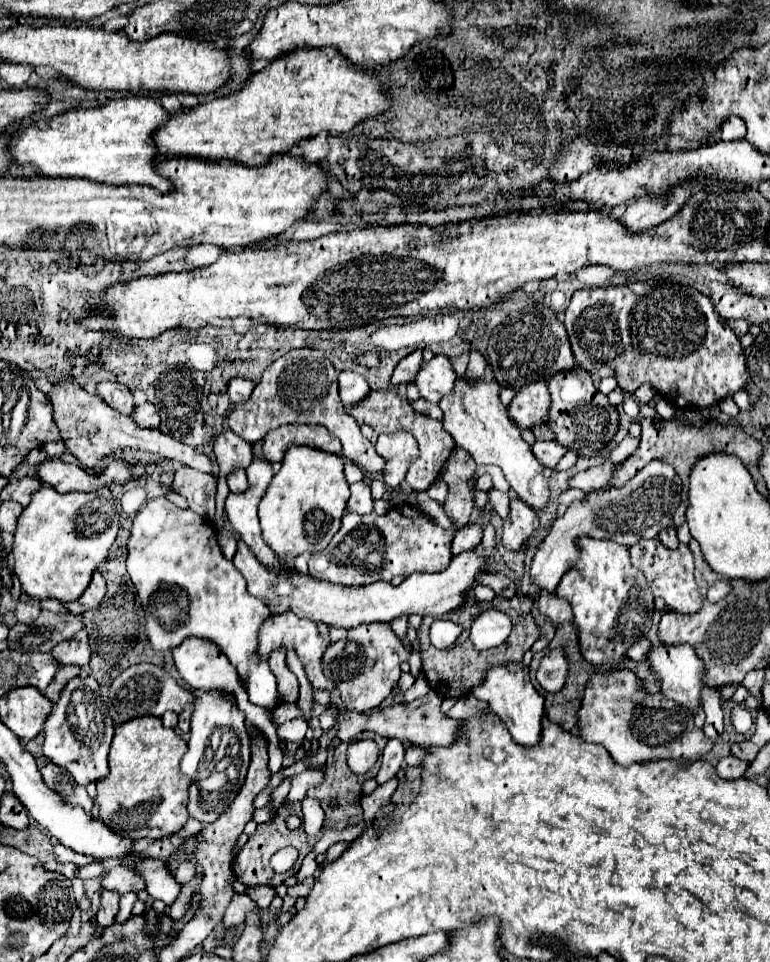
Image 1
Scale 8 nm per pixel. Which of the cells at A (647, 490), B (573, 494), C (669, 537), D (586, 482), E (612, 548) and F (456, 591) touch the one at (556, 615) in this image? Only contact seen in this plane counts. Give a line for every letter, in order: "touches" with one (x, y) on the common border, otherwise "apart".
A: touches (546, 590)
B: apart
C: apart
D: apart
E: touches (568, 602)
F: apart

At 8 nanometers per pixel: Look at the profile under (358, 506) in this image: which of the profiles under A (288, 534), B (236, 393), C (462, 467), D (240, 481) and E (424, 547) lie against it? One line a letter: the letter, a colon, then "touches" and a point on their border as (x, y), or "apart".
A: touches (349, 497)
B: apart
C: apart
D: apart
E: touches (359, 513)

